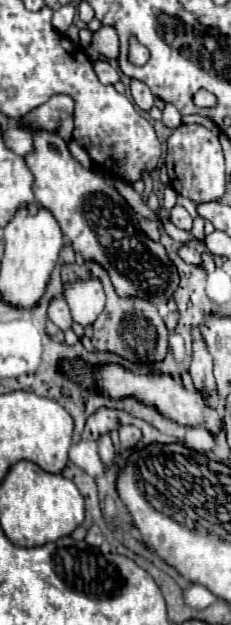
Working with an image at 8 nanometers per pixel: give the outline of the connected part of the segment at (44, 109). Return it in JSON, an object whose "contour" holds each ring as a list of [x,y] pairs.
{"contour":[[[66,94],[52,96],[48,102],[30,110],[18,120],[20,128],[28,130],[48,130],[60,134],[66,142],[72,140],[74,130],[74,100]]]}

